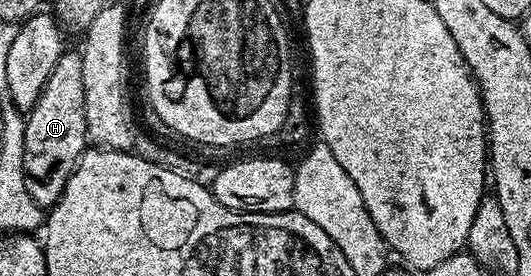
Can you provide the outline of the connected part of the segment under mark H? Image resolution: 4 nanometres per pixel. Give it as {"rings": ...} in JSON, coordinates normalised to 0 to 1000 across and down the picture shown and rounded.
{"rings":[[[122,188],[115,196],[102,261],[94,261],[94,290],[87,290],[87,319],[79,326],[72,377],[51,402],[45,435],[49,696],[64,710],[77,754],[105,743],[168,514],[154,217],[149,192]]]}

